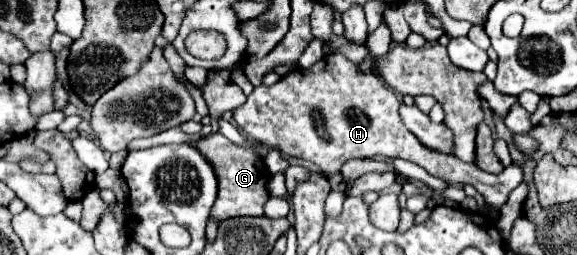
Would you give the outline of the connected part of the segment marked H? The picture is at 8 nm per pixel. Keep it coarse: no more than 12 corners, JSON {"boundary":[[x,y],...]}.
{"boundary":[[323,56],[233,108],[253,140],[335,174],[383,154],[499,210],[489,174],[423,146],[381,78]]}

